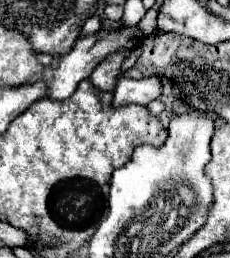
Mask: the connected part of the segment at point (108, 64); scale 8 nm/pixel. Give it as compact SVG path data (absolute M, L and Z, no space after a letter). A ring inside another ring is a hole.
M110 54L104 62L100 62L92 74L88 76L88 80L98 88L98 90L112 90L116 80L118 80L118 70L120 70L120 64L126 56L124 54Z

